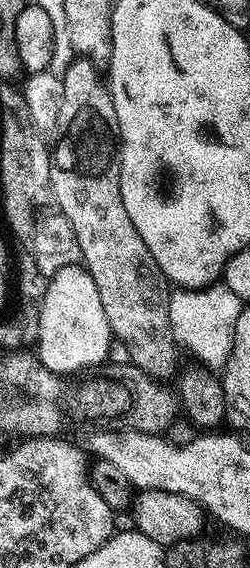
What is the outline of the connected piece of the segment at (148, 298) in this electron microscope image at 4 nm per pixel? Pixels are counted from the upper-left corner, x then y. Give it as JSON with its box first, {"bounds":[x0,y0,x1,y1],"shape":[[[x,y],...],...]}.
{"bounds":[50,56,176,380],"shape":[[[78,56],[68,64],[61,78],[64,92],[60,100],[60,124],[56,131],[58,143],[53,143],[50,155],[50,183],[56,204],[60,204],[64,216],[68,216],[68,224],[72,224],[72,232],[80,244],[81,265],[92,276],[96,292],[100,292],[100,304],[104,304],[104,316],[108,316],[111,335],[127,346],[133,365],[154,378],[166,380],[174,370],[176,351],[174,333],[170,331],[172,286],[167,282],[164,272],[160,272],[160,264],[152,260],[148,244],[140,240],[140,232],[136,232],[136,224],[132,224],[124,208],[124,200],[120,197],[120,143],[116,108],[112,108],[107,79],[103,71],[101,74],[98,70],[101,69],[90,59]]]}

